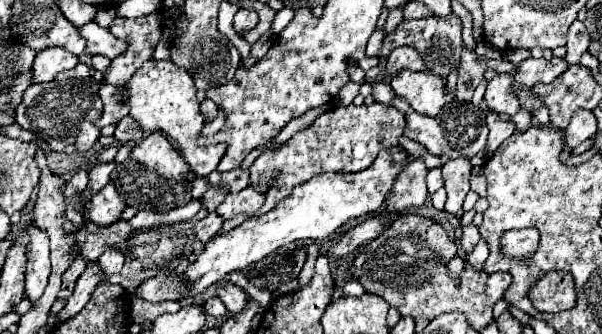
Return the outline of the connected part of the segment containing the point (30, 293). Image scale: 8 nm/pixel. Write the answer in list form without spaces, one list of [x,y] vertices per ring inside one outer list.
[[[29,225],[27,233],[31,233],[31,245],[27,245],[25,297],[35,301],[41,297],[47,285],[47,277],[51,273],[49,241],[47,241],[47,233],[43,233],[43,229],[39,229],[37,225]]]

